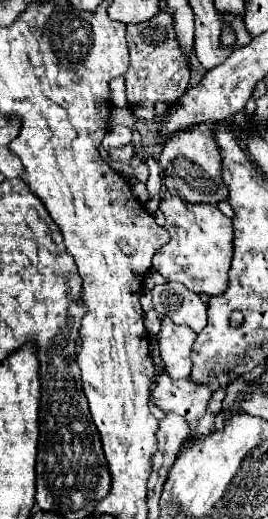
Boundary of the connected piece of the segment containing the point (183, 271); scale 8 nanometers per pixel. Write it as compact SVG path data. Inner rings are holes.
M171 191L163 193L159 209L167 219L165 229L171 241L155 255L153 269L167 281L179 281L197 295L223 295L229 285L227 271L233 259L233 221L217 205L191 205Z

